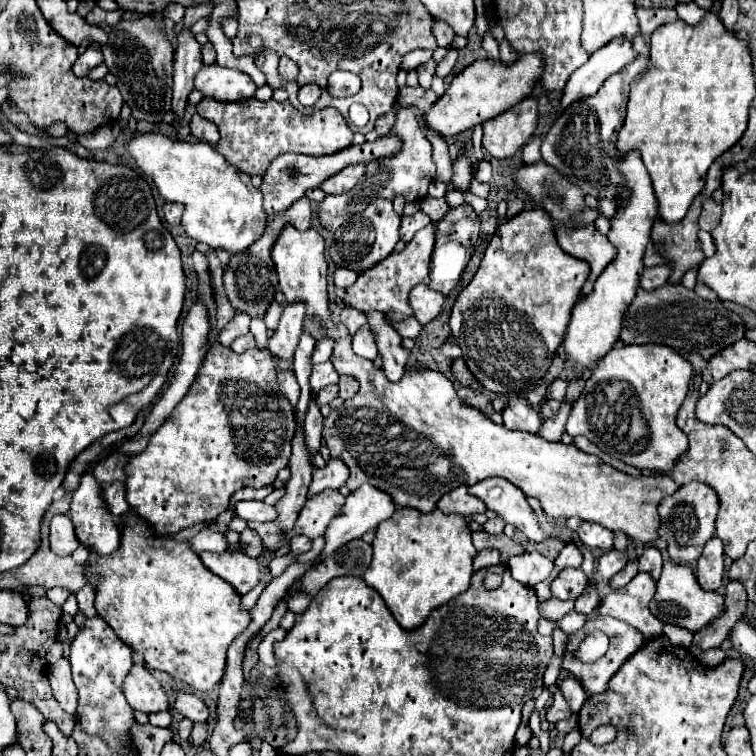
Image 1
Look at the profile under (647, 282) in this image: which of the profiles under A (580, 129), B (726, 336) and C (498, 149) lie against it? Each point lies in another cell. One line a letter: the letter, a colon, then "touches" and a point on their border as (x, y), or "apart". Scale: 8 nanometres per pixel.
A: touches (641, 277)
B: touches (654, 288)
C: apart

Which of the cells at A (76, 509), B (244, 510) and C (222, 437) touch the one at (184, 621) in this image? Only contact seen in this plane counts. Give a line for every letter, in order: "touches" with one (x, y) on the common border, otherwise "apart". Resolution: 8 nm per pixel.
A: touches (112, 552)
B: apart
C: touches (149, 529)

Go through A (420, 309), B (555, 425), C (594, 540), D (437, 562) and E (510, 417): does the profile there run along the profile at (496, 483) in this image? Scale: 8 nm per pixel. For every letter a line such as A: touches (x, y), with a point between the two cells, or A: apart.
A: apart
B: apart
C: apart
D: apart
E: apart

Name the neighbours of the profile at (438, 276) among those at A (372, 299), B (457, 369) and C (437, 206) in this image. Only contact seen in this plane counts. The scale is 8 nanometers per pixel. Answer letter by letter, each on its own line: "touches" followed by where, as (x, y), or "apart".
A: touches (431, 253)
B: apart
C: touches (442, 216)

